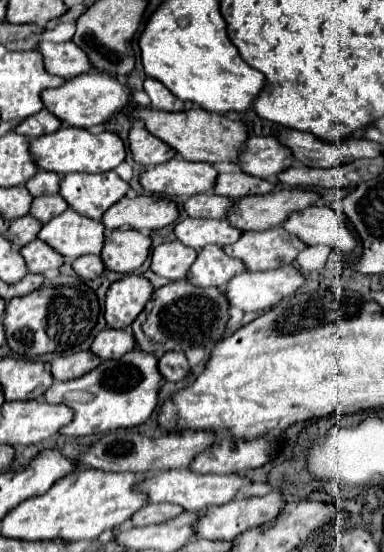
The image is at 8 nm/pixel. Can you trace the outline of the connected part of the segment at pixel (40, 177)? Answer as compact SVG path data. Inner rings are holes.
M38 171L28 183L26 189L30 191L32 197L40 197L40 195L56 195L60 187L60 177L56 173L46 173L46 171Z

